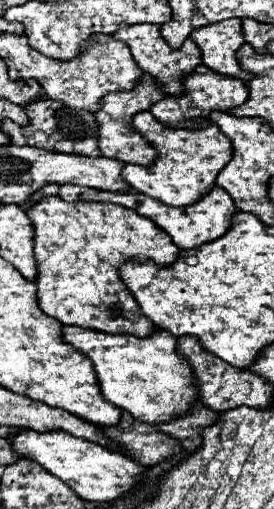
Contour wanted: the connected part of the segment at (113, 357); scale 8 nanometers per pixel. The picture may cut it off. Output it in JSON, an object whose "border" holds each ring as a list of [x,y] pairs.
{"border":[[[62,326],[62,340],[92,360],[102,398],[130,412],[140,422],[156,424],[156,422],[172,420],[172,416],[180,416],[188,412],[190,404],[198,400],[194,378],[192,378],[192,368],[188,366],[184,358],[180,360],[180,356],[176,354],[176,336],[172,336],[170,332],[154,330],[150,336],[138,338],[138,336],[128,336],[128,334],[104,334],[96,330],[78,328],[78,326]]]}

